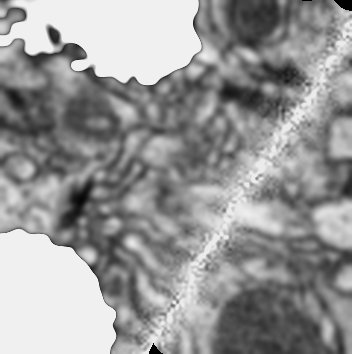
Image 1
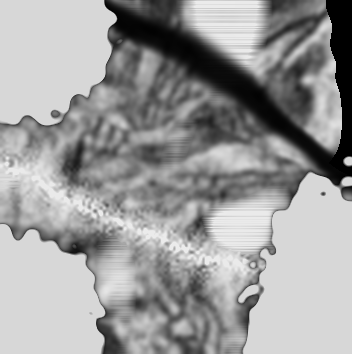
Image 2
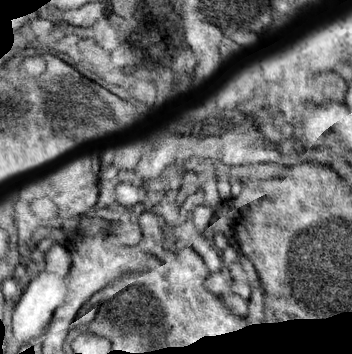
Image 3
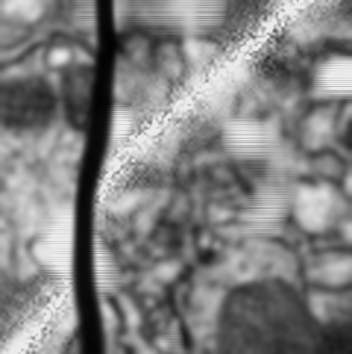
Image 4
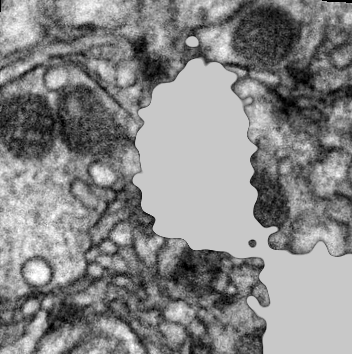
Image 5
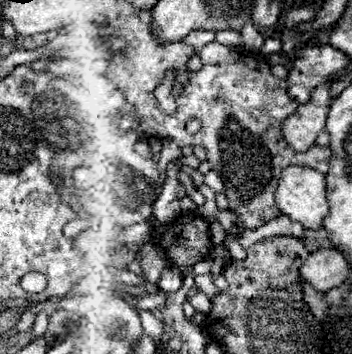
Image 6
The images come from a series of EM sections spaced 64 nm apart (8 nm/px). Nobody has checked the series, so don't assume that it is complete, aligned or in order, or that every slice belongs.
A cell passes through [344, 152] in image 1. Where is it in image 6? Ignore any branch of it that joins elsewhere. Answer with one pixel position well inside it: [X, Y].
[300, 131]

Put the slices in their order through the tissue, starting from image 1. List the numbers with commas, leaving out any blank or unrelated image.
1, 2, 3, 4, 5, 6

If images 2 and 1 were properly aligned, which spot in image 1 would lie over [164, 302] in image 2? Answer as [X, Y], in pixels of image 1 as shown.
[136, 331]

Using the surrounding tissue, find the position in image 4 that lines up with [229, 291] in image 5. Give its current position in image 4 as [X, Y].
[216, 249]

